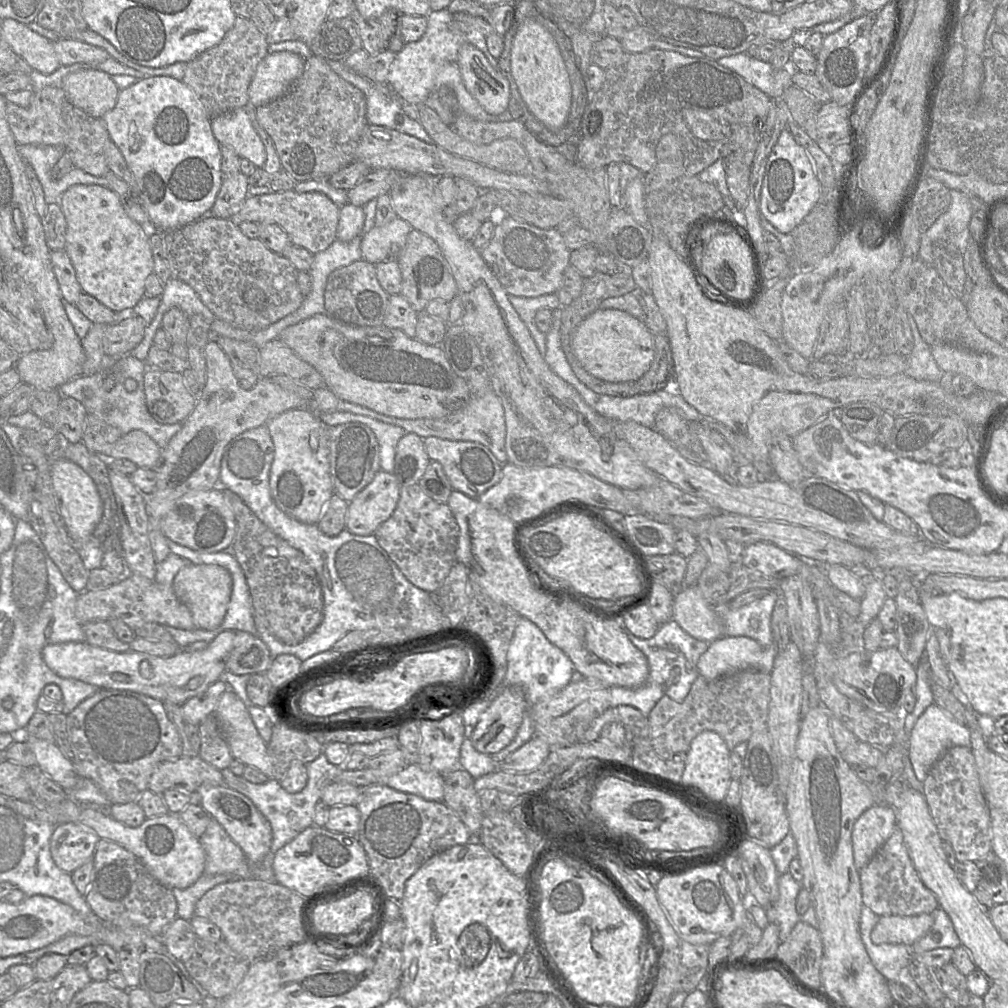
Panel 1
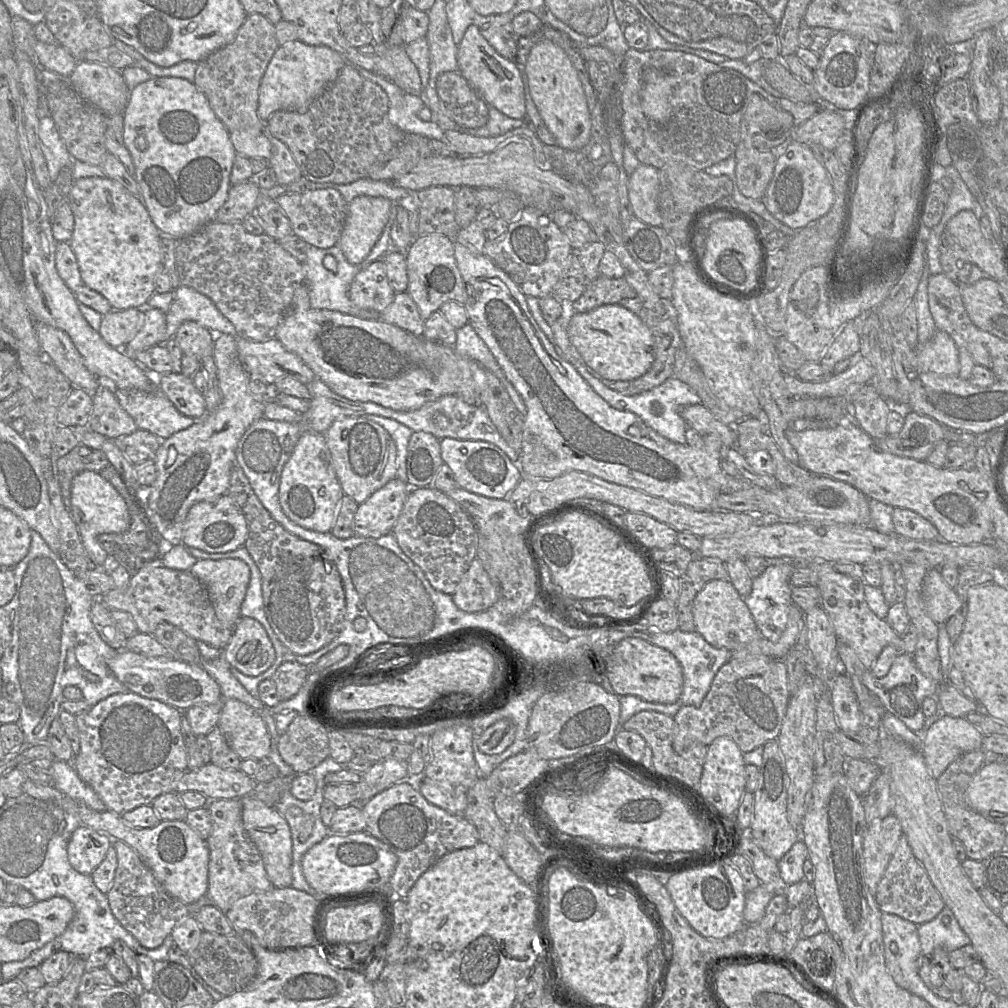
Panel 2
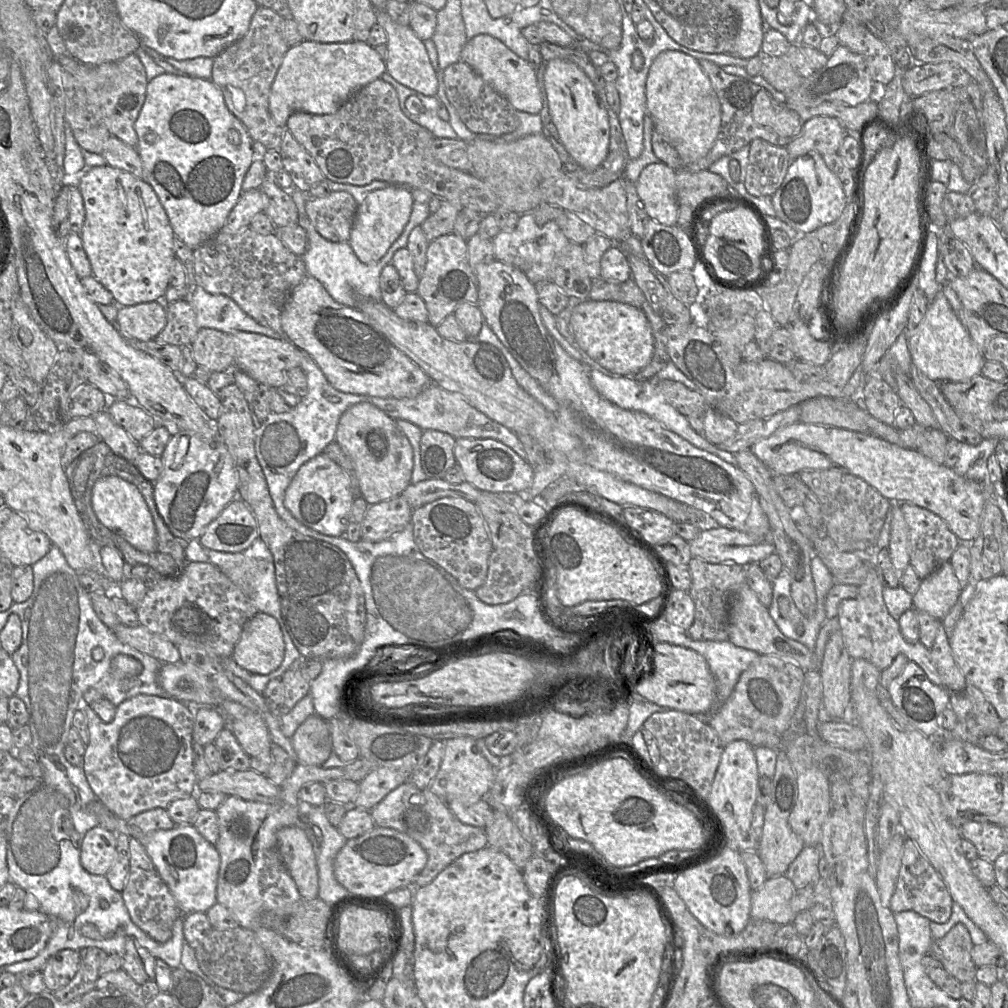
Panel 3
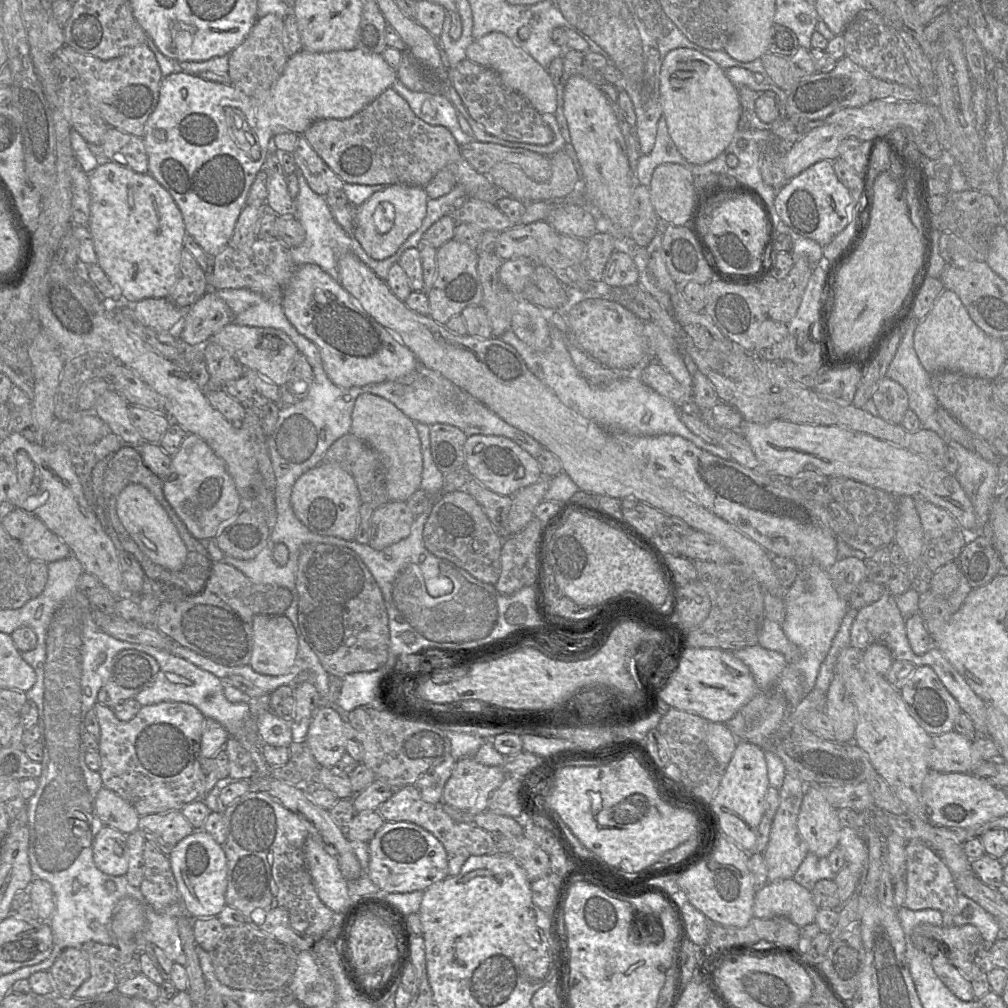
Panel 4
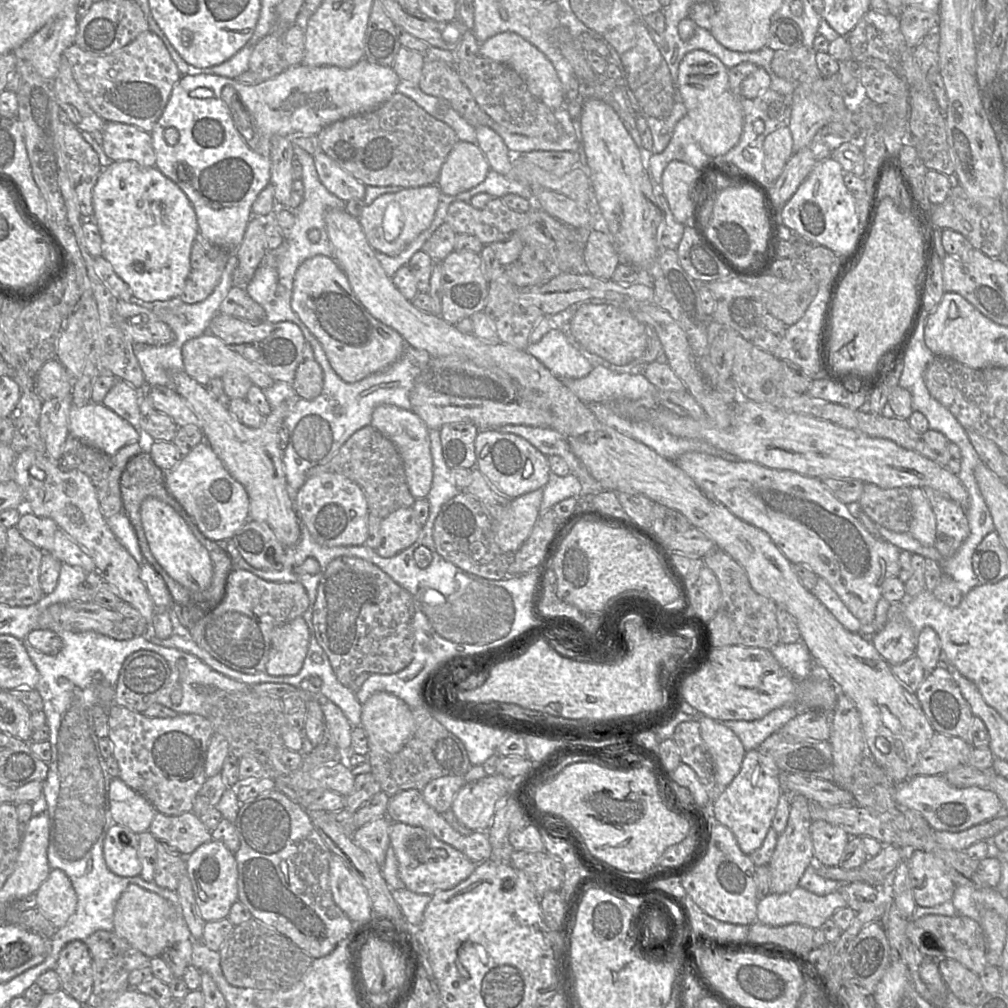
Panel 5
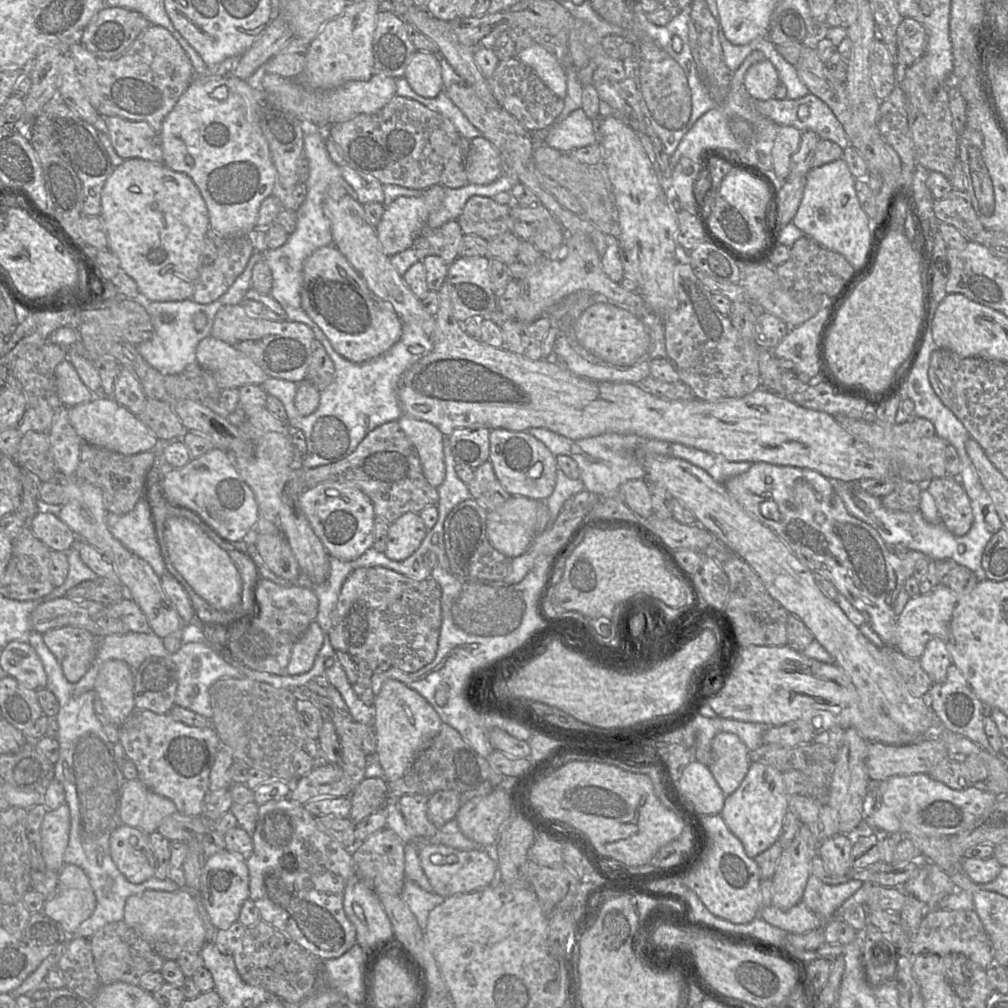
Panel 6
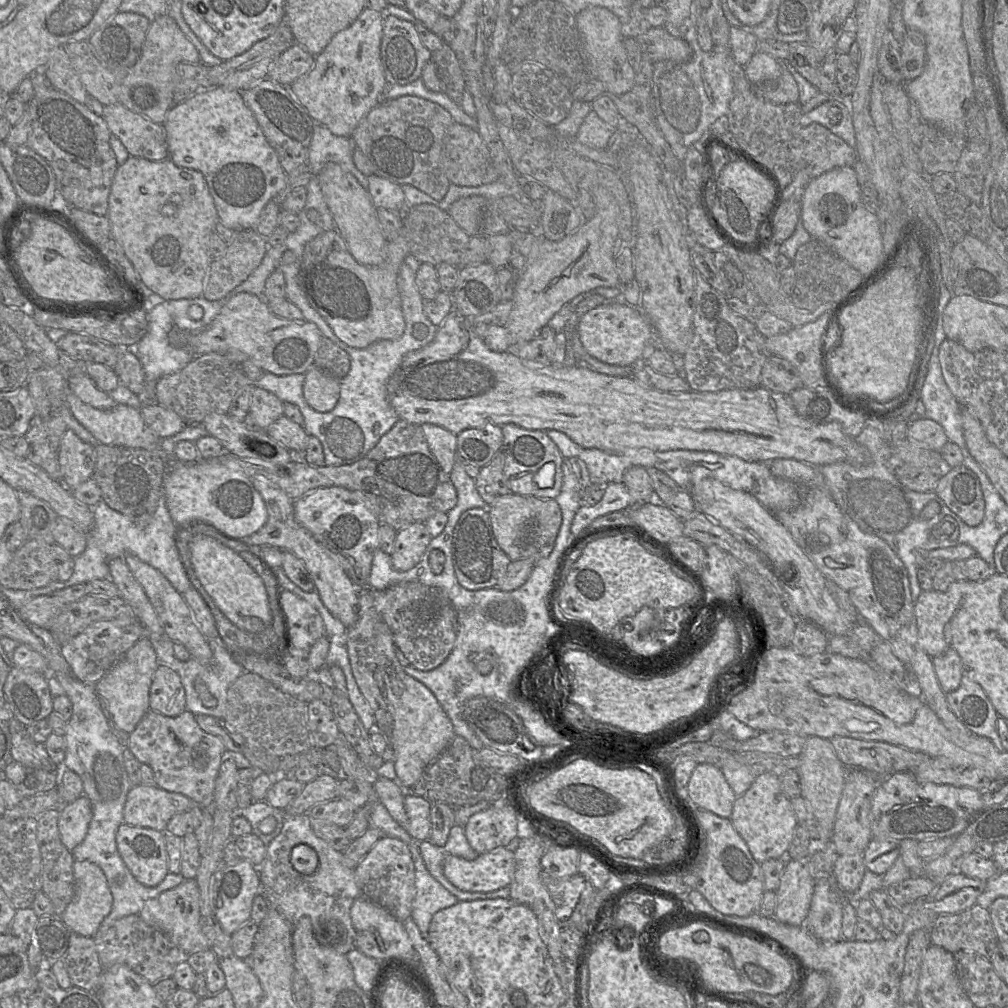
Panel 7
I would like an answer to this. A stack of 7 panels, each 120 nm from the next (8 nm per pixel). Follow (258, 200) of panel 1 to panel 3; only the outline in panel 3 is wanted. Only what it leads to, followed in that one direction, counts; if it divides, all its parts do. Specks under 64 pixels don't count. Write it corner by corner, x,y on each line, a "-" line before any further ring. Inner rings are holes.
333,191
323,197
309,198
306,214
316,231
331,242
347,242
358,203
345,191

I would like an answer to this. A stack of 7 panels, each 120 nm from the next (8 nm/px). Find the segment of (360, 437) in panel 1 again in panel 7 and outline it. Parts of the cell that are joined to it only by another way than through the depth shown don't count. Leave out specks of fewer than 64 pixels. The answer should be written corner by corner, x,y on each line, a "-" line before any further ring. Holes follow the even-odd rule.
422,424
421,428
442,470
450,474
456,460
457,435
435,424

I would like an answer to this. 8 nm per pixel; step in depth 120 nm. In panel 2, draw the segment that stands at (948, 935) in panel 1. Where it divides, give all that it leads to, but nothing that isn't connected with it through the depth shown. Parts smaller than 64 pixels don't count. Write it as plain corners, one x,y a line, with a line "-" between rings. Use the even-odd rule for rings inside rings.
945,906
931,921
918,925
921,954
930,956
937,948
952,951
971,943
954,913

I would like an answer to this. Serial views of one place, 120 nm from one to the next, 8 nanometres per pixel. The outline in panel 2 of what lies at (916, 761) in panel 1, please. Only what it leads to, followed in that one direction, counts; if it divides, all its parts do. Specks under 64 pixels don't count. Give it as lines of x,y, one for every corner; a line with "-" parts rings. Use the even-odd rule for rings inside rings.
942,715
928,728
920,747
930,775
937,779
961,755
982,749
983,737
965,718

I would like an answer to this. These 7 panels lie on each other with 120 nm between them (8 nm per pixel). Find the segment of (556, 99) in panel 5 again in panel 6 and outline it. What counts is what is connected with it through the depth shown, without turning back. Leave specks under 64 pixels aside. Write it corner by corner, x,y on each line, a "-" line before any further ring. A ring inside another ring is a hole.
534,44
521,50
516,58
530,67
541,81
558,97
566,96
565,69
541,45

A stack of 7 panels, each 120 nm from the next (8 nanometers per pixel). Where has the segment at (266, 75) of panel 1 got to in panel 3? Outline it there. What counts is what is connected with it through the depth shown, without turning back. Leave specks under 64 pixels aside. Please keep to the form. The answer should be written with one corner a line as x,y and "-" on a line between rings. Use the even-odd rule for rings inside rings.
302,41
289,47
271,86
269,113
279,127
284,127
290,115
304,112
314,115
332,114
356,91
381,78
386,64
376,52
376,46
366,42
316,43

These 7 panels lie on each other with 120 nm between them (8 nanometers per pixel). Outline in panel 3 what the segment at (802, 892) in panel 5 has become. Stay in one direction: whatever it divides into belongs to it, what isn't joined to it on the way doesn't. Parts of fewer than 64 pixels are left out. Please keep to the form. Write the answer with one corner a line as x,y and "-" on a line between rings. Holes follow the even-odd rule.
785,875
767,877
760,888
751,892
750,917
778,925
792,923
796,914
790,908
790,899
795,891

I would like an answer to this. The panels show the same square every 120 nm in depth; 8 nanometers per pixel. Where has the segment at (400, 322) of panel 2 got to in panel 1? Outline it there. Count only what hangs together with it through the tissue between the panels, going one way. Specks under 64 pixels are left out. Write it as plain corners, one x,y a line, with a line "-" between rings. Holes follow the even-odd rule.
390,295
382,325
388,328
400,329
408,337
415,338
418,317
419,314
412,309
402,295

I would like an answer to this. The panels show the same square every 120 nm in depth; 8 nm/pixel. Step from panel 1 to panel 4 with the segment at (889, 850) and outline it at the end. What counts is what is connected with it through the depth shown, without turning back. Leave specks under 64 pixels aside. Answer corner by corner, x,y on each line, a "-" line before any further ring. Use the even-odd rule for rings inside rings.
910,841
905,846
906,893
903,906
911,910
935,909
941,913
954,911
956,897
959,893
954,876
941,857
927,844

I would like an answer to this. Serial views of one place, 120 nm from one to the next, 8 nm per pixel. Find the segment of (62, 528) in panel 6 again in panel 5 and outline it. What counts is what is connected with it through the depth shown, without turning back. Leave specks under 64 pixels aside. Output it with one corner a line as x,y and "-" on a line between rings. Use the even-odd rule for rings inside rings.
33,513
21,515
15,527
27,541
44,552
51,551
54,535
61,530
54,520

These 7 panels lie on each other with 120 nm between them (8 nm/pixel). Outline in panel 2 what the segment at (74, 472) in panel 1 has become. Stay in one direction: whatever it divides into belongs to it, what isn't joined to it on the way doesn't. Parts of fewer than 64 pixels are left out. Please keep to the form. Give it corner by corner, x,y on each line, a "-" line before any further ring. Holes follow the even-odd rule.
85,470
72,480
68,509
89,559
97,566
103,566
110,555
101,547
97,536
104,533
121,533
129,528
130,511
126,500
100,473

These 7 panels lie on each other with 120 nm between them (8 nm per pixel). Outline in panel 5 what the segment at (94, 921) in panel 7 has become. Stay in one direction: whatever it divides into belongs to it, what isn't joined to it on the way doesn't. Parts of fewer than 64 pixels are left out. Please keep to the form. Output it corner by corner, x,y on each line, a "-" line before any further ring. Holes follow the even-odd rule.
51,869
35,895
36,907
57,928
66,925
77,907
77,894
73,885
60,869

